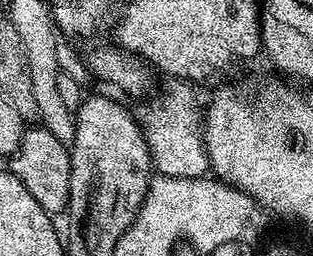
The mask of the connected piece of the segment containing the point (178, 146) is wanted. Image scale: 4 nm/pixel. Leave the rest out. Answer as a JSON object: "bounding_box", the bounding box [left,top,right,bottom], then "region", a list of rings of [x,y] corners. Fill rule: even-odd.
{"bounding_box":[142,81,210,179],"region":[[[185,81],[182,88],[184,88],[184,99],[172,100],[169,102],[168,108],[150,115],[146,120],[143,119],[142,129],[153,169],[159,175],[201,179],[207,175],[210,168],[208,150],[203,136],[204,116],[198,110],[195,83]]]}

